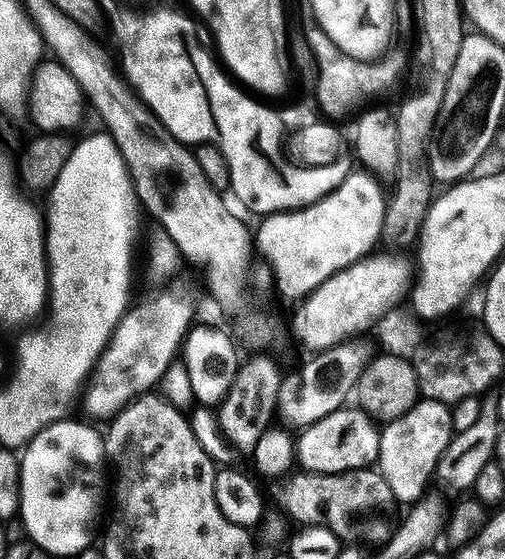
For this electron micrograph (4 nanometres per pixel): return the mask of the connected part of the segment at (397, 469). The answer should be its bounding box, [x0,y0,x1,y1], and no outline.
[376,398,454,503]

